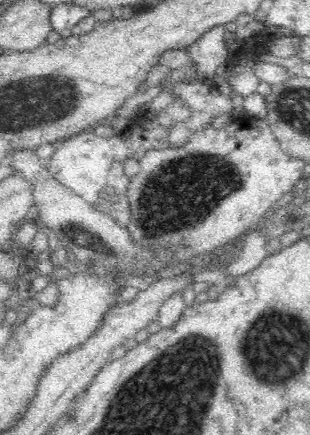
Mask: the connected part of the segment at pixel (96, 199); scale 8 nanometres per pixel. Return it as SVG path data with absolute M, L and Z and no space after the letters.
M173 98L173 102L169 104L168 108L155 119L149 120L141 116L131 118L132 121L123 135L125 138L119 134L104 138L95 135L93 129L88 129L62 140L55 145L52 157L45 163L48 171L59 184L65 185L91 205L99 207L103 200L110 196L106 177L113 162L123 163L125 159L131 157L140 160L148 150L171 147L168 141L168 132L170 131L168 128L173 123L187 121L191 118L191 111L189 111L189 106L183 106L183 101L180 98Z

